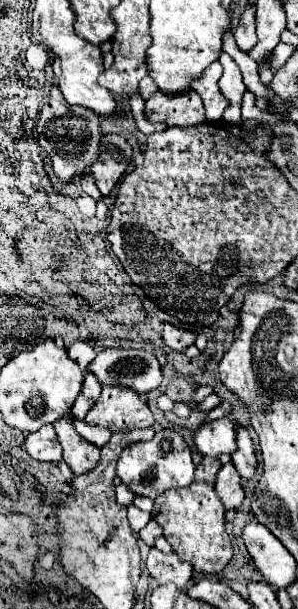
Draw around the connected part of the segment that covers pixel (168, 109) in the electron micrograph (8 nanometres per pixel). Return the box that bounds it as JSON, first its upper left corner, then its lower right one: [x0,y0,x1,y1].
[145,91,205,127]

